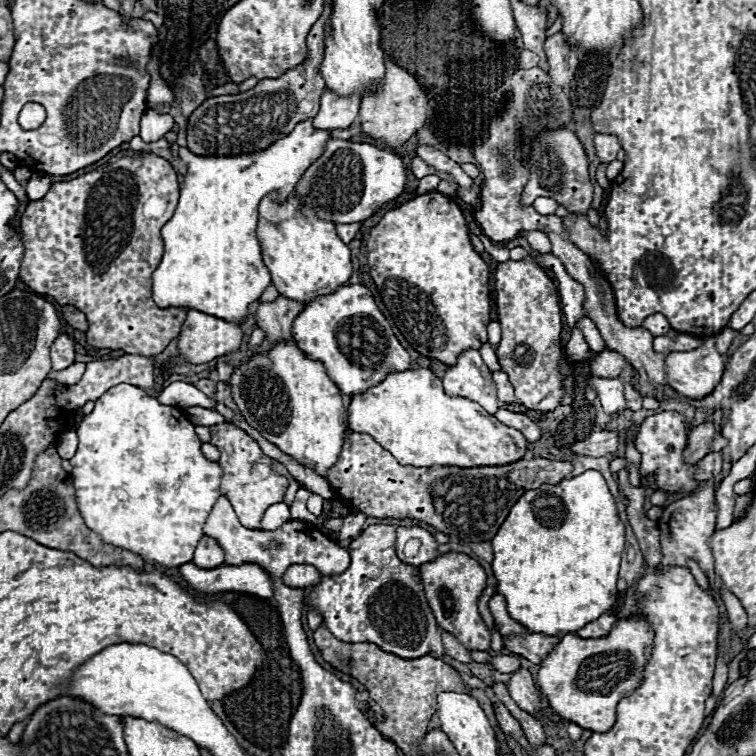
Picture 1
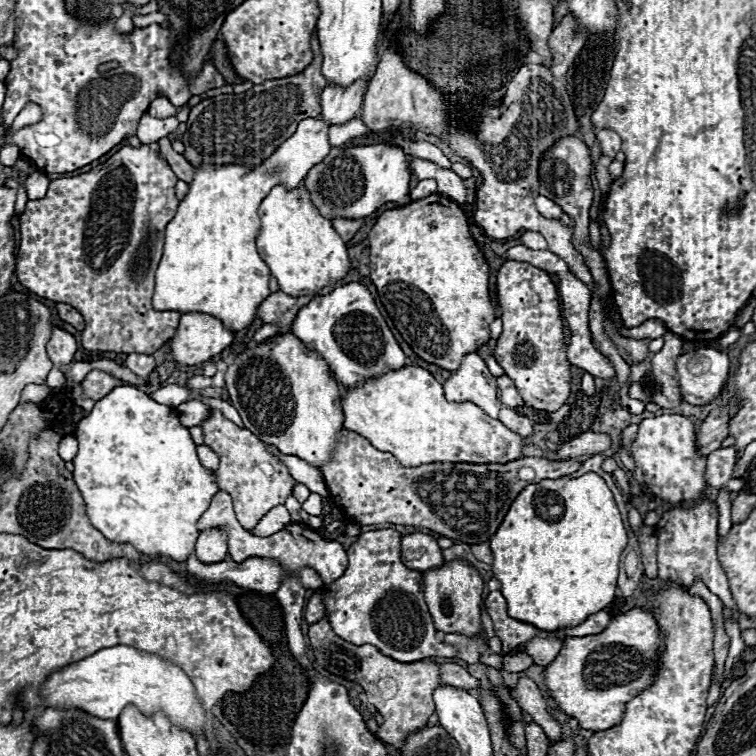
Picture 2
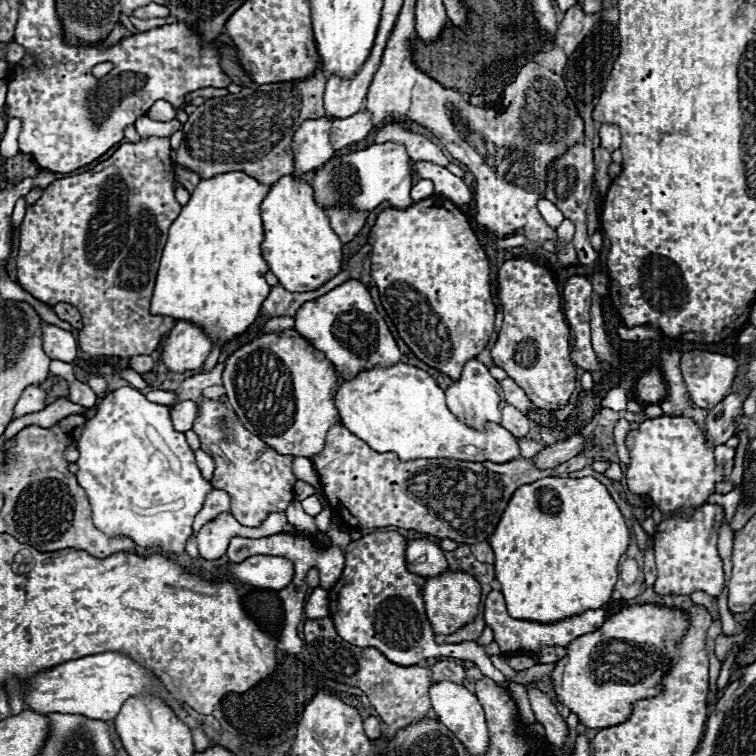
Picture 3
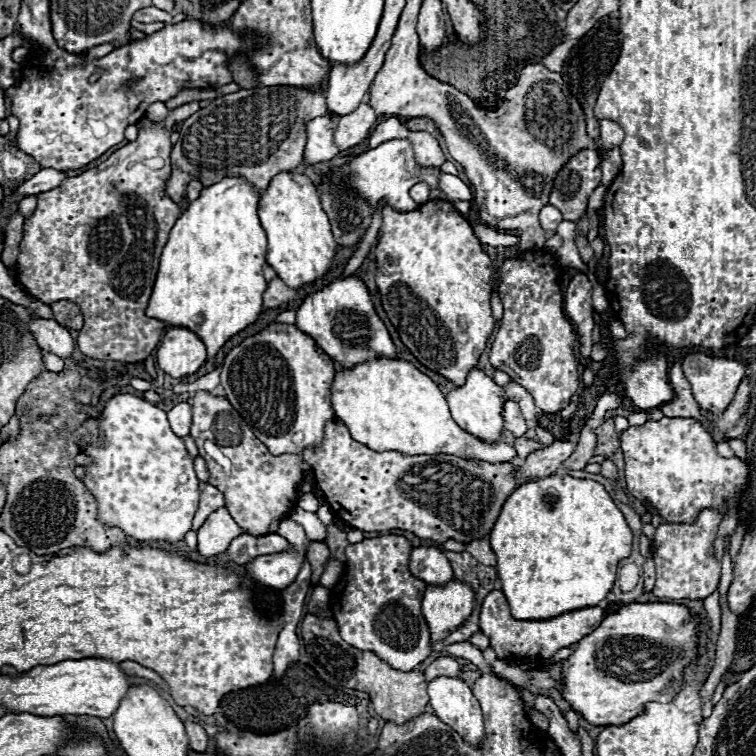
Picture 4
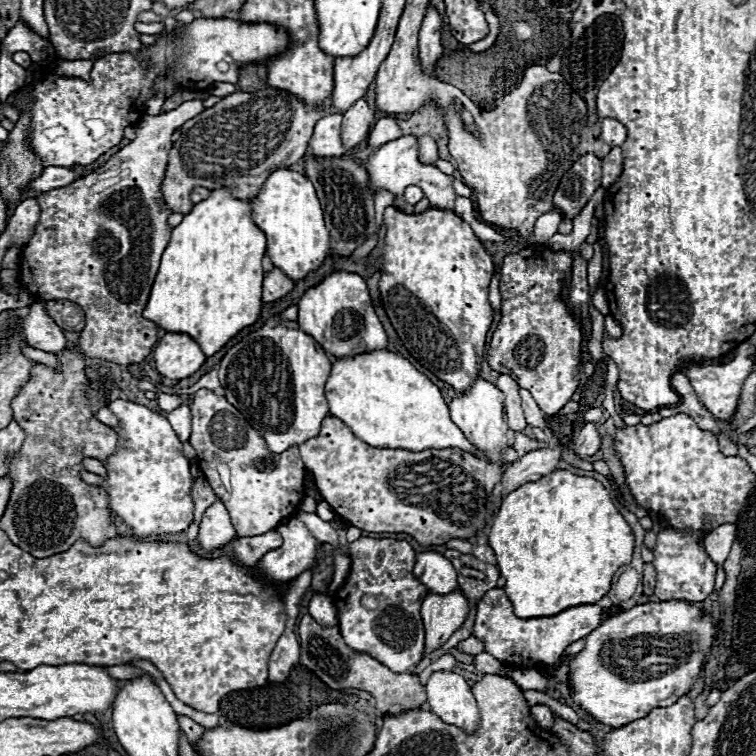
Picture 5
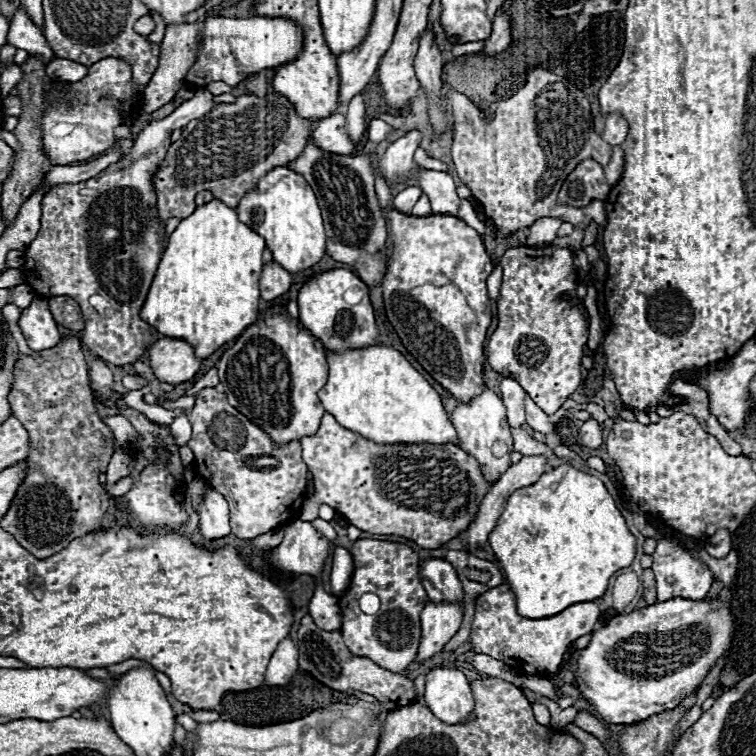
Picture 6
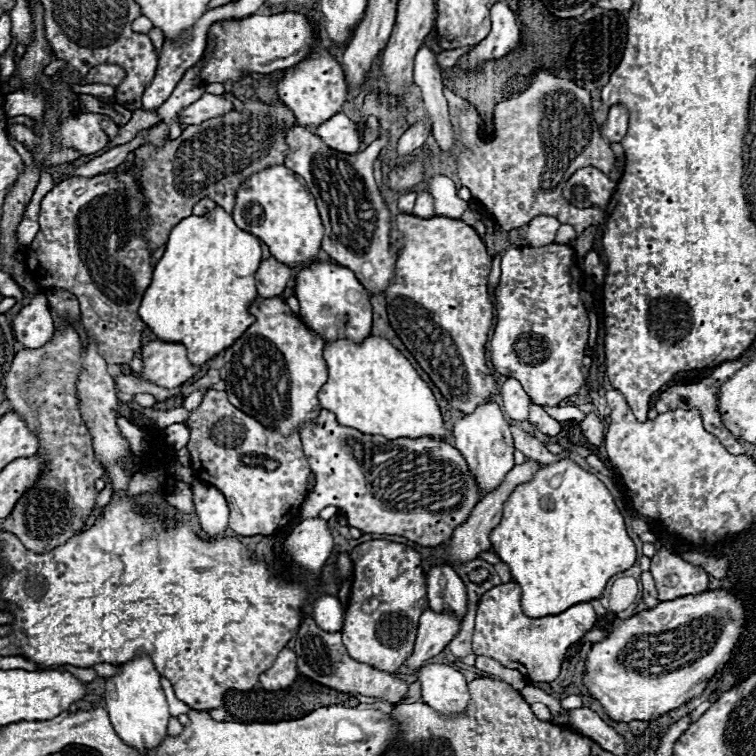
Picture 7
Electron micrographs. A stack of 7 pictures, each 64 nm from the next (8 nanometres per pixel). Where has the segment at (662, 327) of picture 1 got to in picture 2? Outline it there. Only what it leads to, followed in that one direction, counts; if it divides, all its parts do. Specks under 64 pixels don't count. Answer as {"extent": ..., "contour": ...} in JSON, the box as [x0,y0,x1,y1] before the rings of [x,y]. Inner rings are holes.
{"extent":[620,320,666,340],"contour":[[[646,320],[644,324],[640,324],[636,328],[622,328],[620,332],[626,338],[638,338],[638,340],[648,338],[648,340],[654,340],[654,338],[664,336],[666,328],[664,328],[664,324],[660,320]]]}

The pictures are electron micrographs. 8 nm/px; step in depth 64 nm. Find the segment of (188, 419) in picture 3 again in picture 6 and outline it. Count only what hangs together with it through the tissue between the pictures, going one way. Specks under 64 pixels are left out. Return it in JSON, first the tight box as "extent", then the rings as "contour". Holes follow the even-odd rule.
{"extent":[170,414,192,446],"contour":[[[186,414],[178,416],[172,424],[170,424],[170,432],[174,436],[174,442],[178,446],[184,446],[188,440],[190,440],[190,434],[192,434],[192,428],[190,428],[190,422],[186,418]]]}

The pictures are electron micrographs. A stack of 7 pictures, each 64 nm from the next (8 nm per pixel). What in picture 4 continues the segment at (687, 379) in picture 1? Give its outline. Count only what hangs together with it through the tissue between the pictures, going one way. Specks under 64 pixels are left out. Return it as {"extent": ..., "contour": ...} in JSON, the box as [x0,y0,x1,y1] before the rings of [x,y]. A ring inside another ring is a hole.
{"extent":[682,354,746,414],"contour":[[[688,354],[682,360],[682,370],[684,370],[684,374],[692,386],[696,402],[712,414],[722,414],[728,408],[728,404],[732,402],[740,380],[746,374],[746,362],[716,358],[716,356],[706,356],[706,354]]]}

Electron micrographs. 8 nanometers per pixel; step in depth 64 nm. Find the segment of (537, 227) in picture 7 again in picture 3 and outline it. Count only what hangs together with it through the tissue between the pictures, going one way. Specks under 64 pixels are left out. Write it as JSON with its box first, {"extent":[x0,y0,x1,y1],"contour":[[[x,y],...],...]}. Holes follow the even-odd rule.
{"extent":[538,200,564,228],"contour":[[[540,200],[540,202],[538,202],[538,210],[540,210],[544,222],[546,222],[550,228],[556,228],[556,226],[564,220],[562,212],[560,212],[550,200]]]}

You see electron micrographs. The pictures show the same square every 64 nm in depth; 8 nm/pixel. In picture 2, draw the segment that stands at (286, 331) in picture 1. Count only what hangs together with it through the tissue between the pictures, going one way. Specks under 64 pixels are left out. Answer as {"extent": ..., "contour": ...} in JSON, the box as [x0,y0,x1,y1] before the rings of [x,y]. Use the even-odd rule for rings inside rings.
{"extent":[258,282,340,326],"contour":[[[334,282],[334,284],[326,286],[324,290],[321,290],[317,294],[297,298],[290,296],[290,294],[282,294],[282,290],[278,290],[278,292],[270,294],[270,296],[260,304],[260,308],[258,308],[258,318],[262,318],[266,324],[276,322],[276,324],[286,326],[286,324],[290,324],[290,322],[296,318],[296,314],[298,314],[298,310],[300,310],[302,306],[306,306],[306,304],[317,295],[325,295],[326,292],[330,292],[330,290],[336,288],[336,286],[340,286],[340,282]]]}

